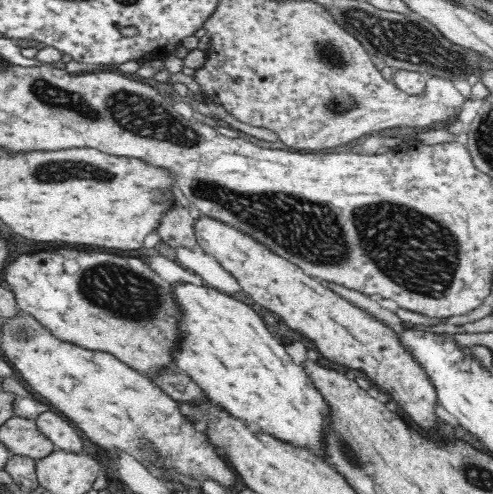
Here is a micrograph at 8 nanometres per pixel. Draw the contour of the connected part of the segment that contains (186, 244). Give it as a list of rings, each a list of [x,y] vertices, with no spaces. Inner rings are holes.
[[[175,199],[172,200],[170,210],[166,212],[160,224],[160,236],[165,244],[172,248],[189,248],[194,250],[198,245],[196,231],[194,231],[194,218],[188,209],[182,207]]]

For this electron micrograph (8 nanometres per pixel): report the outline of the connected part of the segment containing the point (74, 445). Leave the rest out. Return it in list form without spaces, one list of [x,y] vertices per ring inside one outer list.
[[[48,411],[36,418],[38,427],[54,442],[56,449],[62,449],[73,453],[82,453],[82,440],[76,432],[76,428],[70,426],[68,420],[62,416]]]

